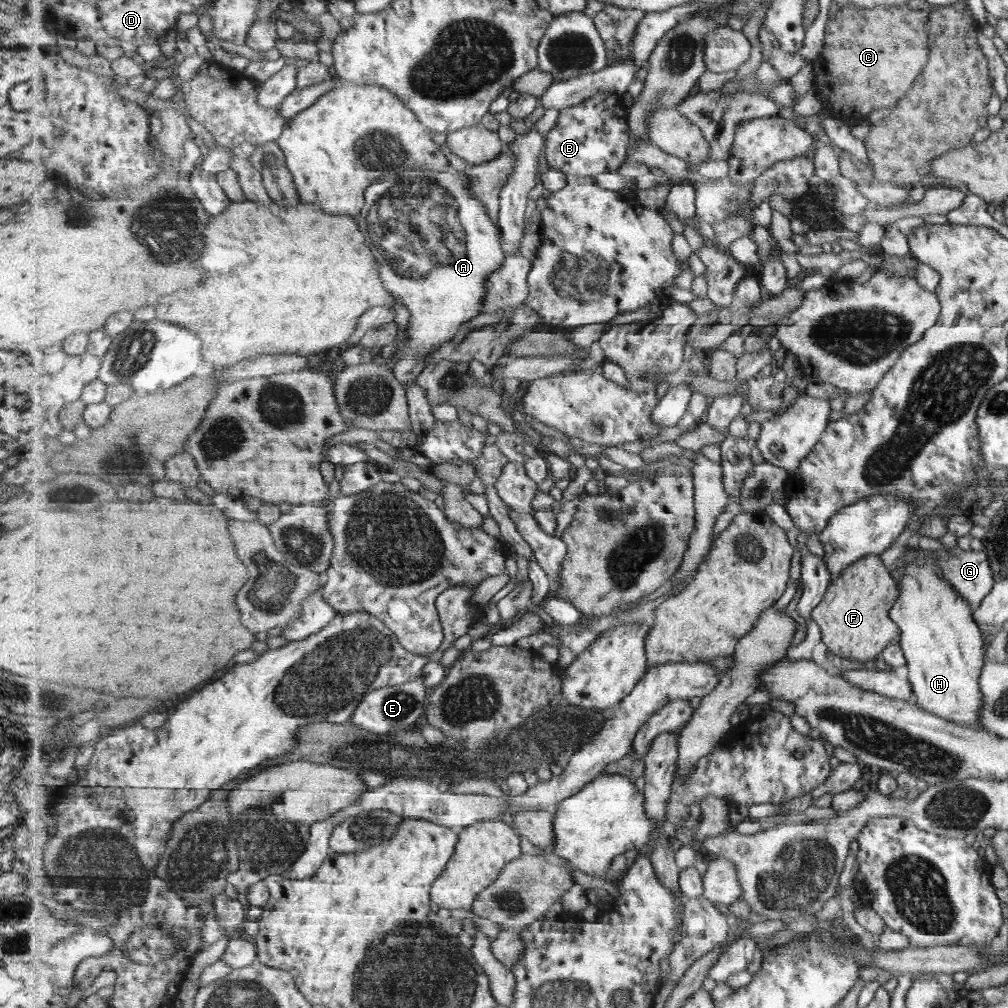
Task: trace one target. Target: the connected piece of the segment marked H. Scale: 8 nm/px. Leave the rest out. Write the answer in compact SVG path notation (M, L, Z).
M905 552L897 559L895 572L899 574L896 580L898 598L889 611L889 618L898 626L901 632L898 646L902 651L907 668L907 680L911 686L911 694L915 696L915 705L923 710L934 713L935 716L963 725L965 727L981 727L982 717L979 711L983 710L983 697L978 684L981 668L985 662L985 647L982 643L981 631L973 620L973 610L970 604L953 587L947 583L935 559L927 557L919 563L909 564L905 561Z

